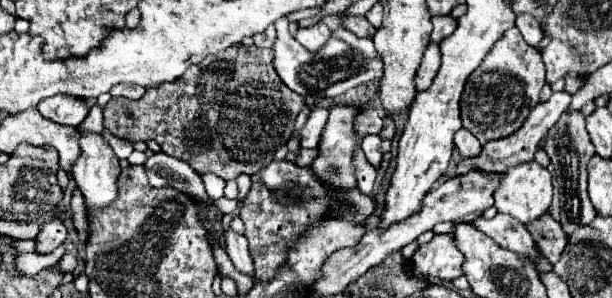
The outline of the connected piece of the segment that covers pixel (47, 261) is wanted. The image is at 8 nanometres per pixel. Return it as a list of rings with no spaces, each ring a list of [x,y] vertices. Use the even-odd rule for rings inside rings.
[[[62,243],[56,251],[48,253],[48,255],[36,255],[36,253],[20,253],[16,255],[16,267],[26,273],[26,275],[36,275],[38,271],[42,271],[44,267],[50,267],[54,265],[60,257],[66,252],[65,244]]]

